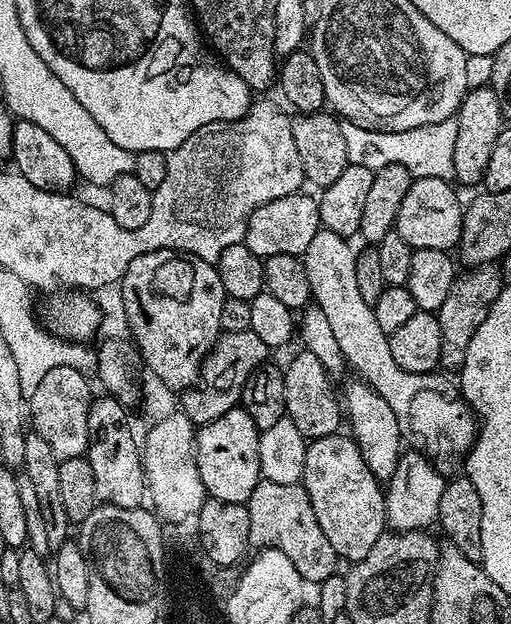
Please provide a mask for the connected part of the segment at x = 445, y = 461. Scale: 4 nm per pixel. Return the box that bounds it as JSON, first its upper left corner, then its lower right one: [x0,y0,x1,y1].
[301,227,477,477]

